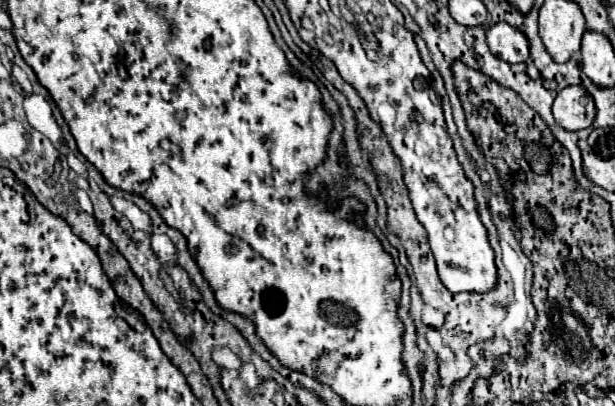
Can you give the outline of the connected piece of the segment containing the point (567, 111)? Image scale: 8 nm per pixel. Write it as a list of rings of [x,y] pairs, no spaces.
[[[581,86],[563,88],[553,102],[555,122],[569,132],[589,128],[595,120],[595,112],[591,96]]]

